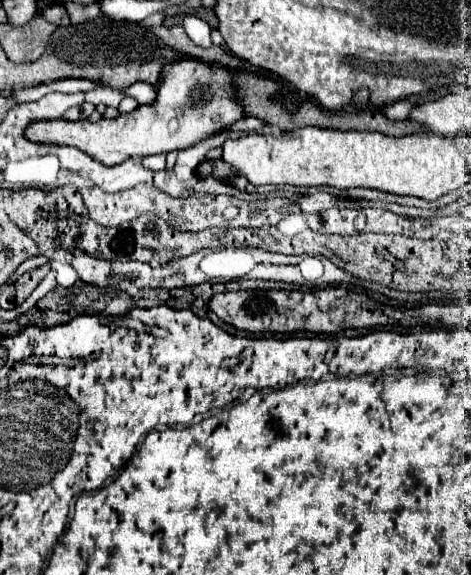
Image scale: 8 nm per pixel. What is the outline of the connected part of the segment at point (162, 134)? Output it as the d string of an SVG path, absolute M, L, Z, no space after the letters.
M195 57L175 59L161 69L155 103L139 105L135 111L119 115L115 121L105 117L101 117L97 123L65 119L35 121L31 127L27 127L25 135L35 143L77 147L103 165L119 165L129 157L181 151L225 131L229 125L247 117L243 103L239 101L235 75L237 71L223 63L205 63Z

